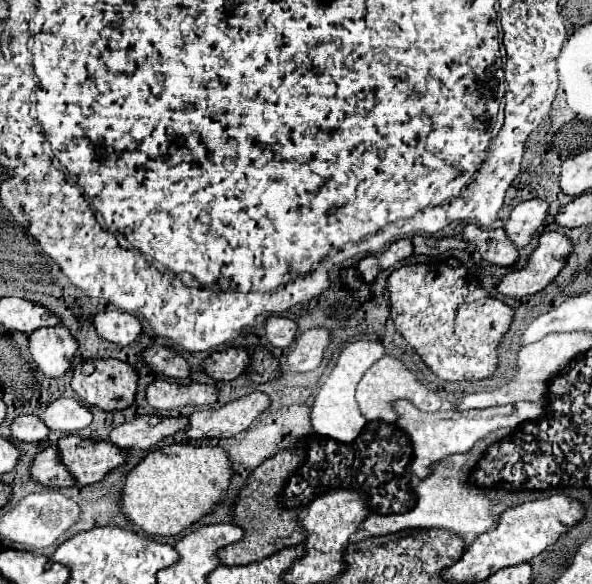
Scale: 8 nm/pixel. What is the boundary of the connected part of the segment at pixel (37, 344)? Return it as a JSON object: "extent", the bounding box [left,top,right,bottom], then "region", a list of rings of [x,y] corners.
{"extent":[29,327,77,377],"region":[[[41,327],[29,335],[29,353],[37,369],[47,377],[59,377],[69,369],[77,341],[63,327]]]}

